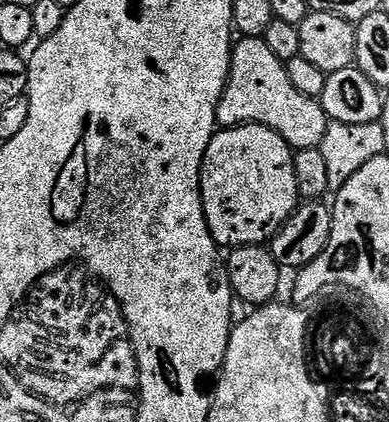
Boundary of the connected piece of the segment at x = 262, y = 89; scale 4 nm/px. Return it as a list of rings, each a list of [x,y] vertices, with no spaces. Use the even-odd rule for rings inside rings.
[[[240,38],[231,48],[231,72],[227,78],[227,87],[223,90],[223,96],[217,108],[217,123],[220,128],[241,127],[245,123],[256,123],[262,127],[273,129],[296,152],[301,150],[313,150],[319,148],[325,137],[325,129],[328,125],[325,109],[320,100],[313,97],[305,97],[289,81],[287,65],[276,57],[261,39]]]

